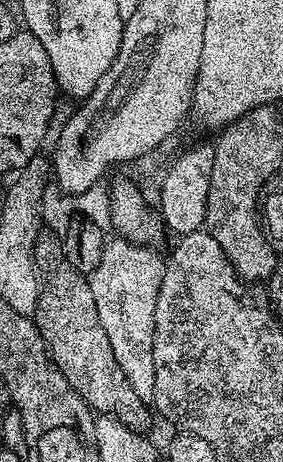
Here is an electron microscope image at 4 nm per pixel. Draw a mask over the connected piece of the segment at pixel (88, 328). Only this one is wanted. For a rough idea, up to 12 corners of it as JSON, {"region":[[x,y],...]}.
{"region":[[35,242],[33,320],[96,414],[146,430],[152,410],[101,327],[88,274]]}

